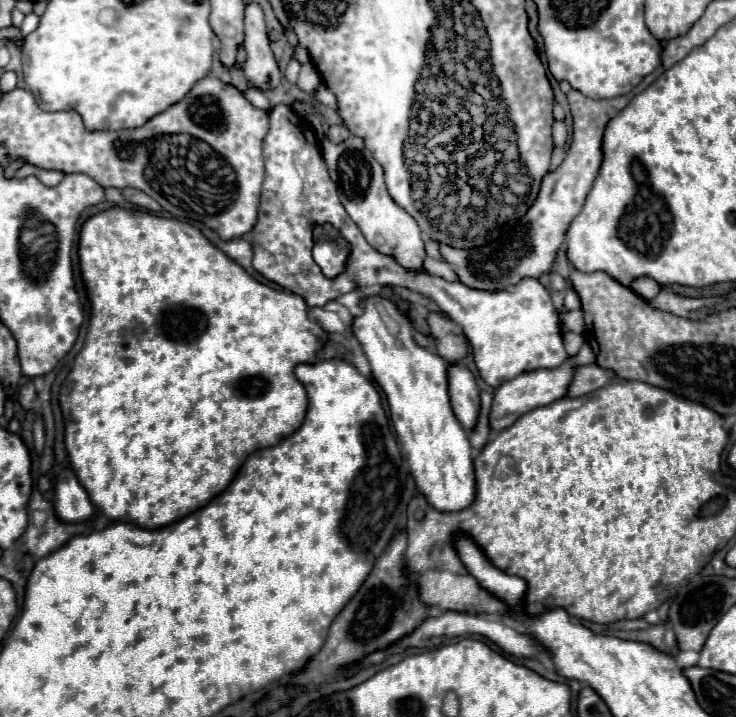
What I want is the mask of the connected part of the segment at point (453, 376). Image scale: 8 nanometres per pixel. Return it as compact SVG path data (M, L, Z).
M452 362L448 366L448 394L456 418L470 432L476 424L480 410L478 386L472 372L458 362Z

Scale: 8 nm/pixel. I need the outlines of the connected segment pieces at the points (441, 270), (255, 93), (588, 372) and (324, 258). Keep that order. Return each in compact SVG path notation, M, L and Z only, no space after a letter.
M426 256L426 258L424 258L424 268L426 268L428 272L432 272L432 274L438 274L440 278L456 280L456 274L454 274L454 270L450 268L450 264L446 264L446 262L442 262L442 260L434 260L434 258Z
M248 88L248 90L244 90L244 98L252 104L252 106L256 106L256 108L262 108L262 110L270 110L270 104L268 104L268 100L266 100L266 96L258 90L258 88Z
M586 364L586 366L576 366L572 382L568 384L568 398L582 398L602 386L606 386L612 380L612 372L604 372L596 364Z
M314 224L312 256L326 278L332 280L346 272L350 252L350 242L342 238L338 228L334 228L332 224Z

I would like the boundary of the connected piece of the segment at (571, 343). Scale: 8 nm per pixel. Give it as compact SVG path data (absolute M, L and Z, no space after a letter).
M564 332L564 346L566 346L566 352L568 356L576 356L580 346L586 342L586 338L582 334L576 334L576 332Z

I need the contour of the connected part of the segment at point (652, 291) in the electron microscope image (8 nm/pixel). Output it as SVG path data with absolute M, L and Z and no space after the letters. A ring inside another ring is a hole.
M640 278L640 280L636 280L636 282L632 284L632 290L634 290L638 296L642 296L644 300L650 300L652 296L656 296L656 294L660 292L660 286L658 286L654 280L650 280L650 278Z

